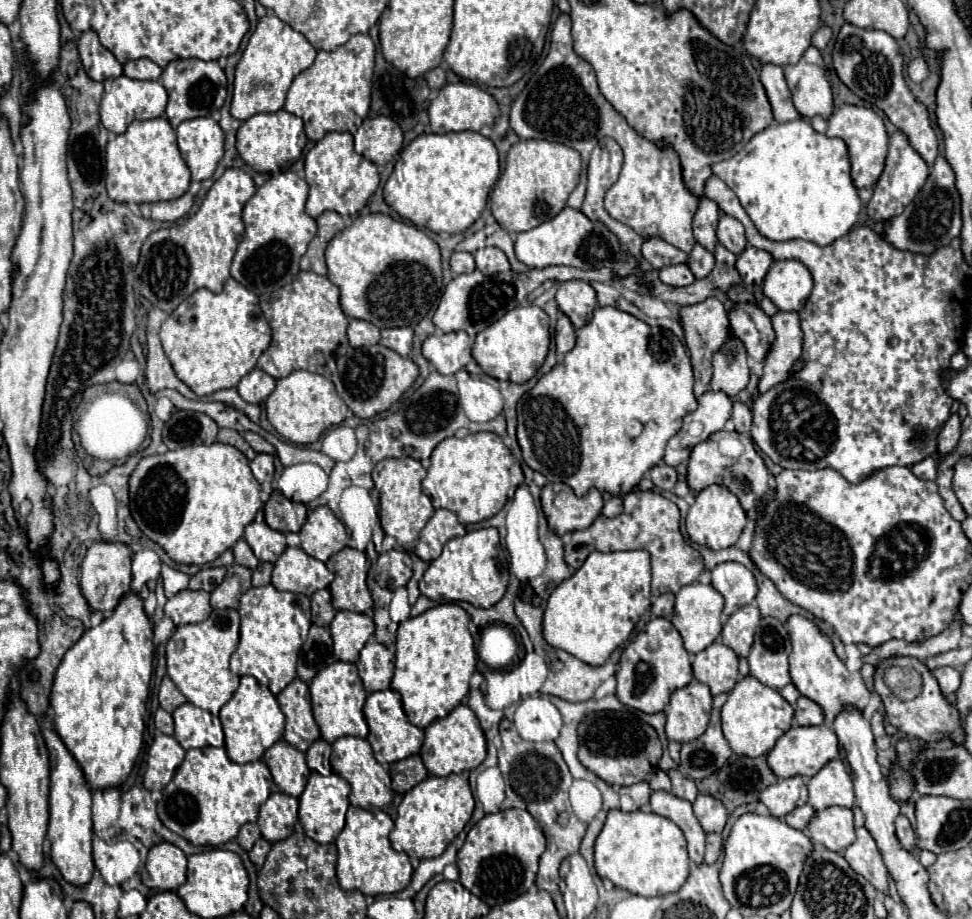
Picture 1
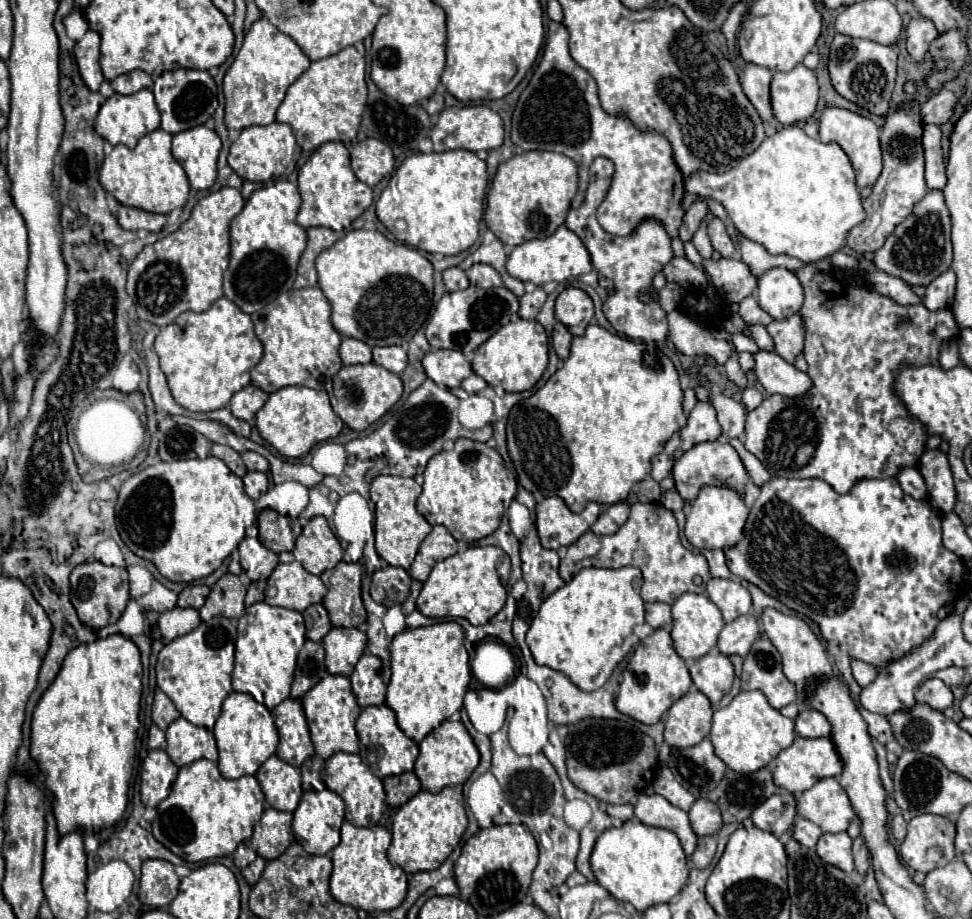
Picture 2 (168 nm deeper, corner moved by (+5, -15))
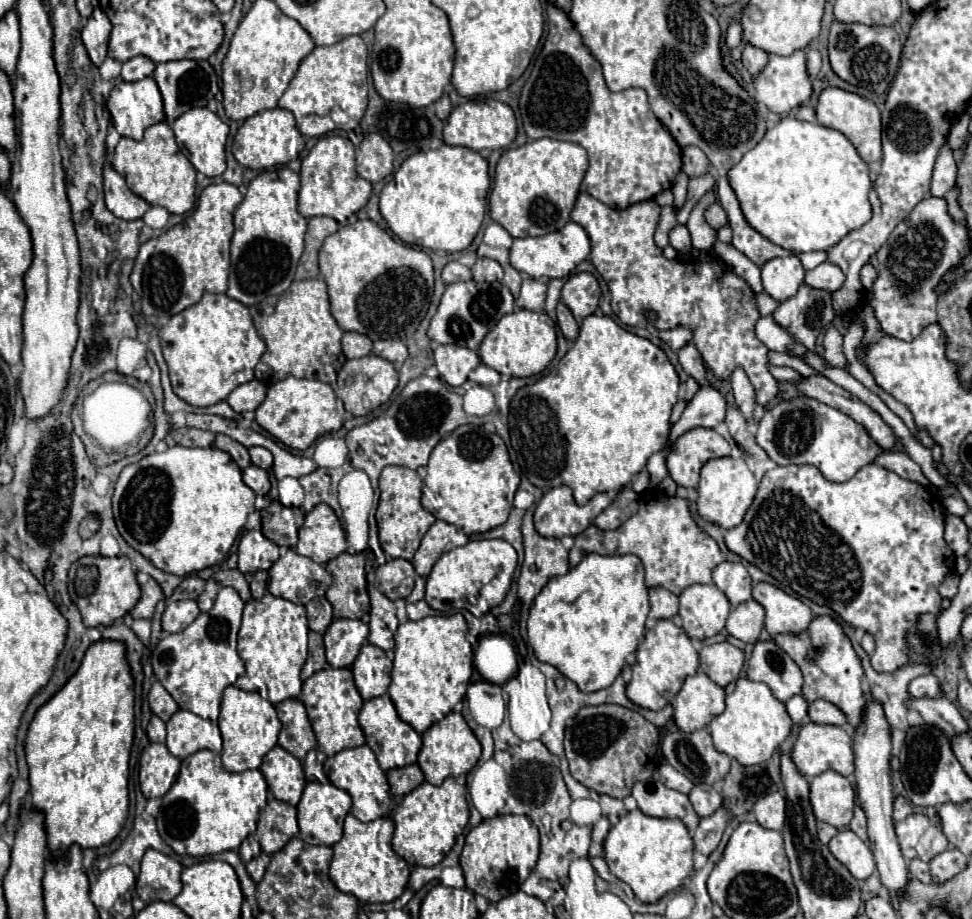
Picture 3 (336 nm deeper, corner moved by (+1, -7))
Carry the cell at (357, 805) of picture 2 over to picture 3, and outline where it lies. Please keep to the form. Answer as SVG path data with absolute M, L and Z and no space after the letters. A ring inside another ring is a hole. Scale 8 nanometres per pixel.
M364 744L356 748L346 748L326 760L326 772L334 786L346 790L352 798L352 814L362 822L372 822L376 818L382 818L392 808L392 796L390 786L386 782L384 770L378 766L374 752Z

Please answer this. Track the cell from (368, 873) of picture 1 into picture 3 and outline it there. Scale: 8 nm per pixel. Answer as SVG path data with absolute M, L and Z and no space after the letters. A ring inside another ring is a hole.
M348 814L344 820L344 836L336 844L334 858L330 862L332 882L346 894L356 896L360 902L392 902L402 896L408 884L408 864L398 858L390 846L394 834L394 822L390 818L378 818L372 822L360 822Z

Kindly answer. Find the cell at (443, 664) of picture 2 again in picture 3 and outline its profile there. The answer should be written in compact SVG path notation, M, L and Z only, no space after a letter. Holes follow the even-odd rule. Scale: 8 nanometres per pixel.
M462 614L428 616L418 622L398 626L396 656L392 668L392 684L388 694L398 710L398 716L418 734L442 720L464 698L472 676L472 648L466 640L466 620Z

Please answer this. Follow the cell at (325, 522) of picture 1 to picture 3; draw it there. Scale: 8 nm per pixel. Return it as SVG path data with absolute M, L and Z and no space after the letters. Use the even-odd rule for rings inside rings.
M318 504L306 514L306 520L298 530L296 552L320 566L346 552L346 534L328 504Z

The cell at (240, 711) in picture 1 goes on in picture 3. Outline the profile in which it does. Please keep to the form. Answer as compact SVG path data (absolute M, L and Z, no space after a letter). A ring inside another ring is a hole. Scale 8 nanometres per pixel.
M228 686L224 690L218 726L224 740L222 764L228 772L244 772L250 768L260 768L266 752L270 752L270 748L276 746L282 728L276 710L268 700L258 696L258 692L246 692L236 686Z

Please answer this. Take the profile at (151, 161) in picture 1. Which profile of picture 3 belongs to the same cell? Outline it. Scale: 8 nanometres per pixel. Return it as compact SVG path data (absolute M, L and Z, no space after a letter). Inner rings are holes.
M168 122L152 124L140 142L122 138L112 154L112 166L120 176L124 176L128 188L152 206L164 206L172 214L184 214L194 206L196 170L180 152Z

